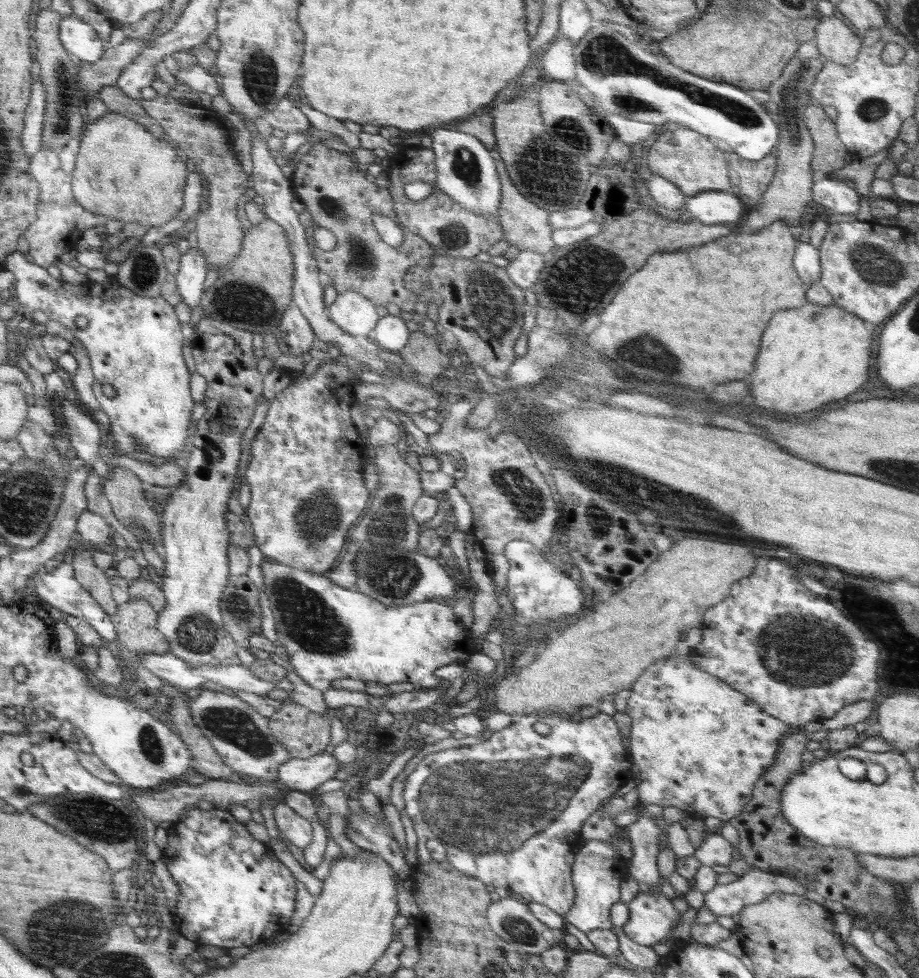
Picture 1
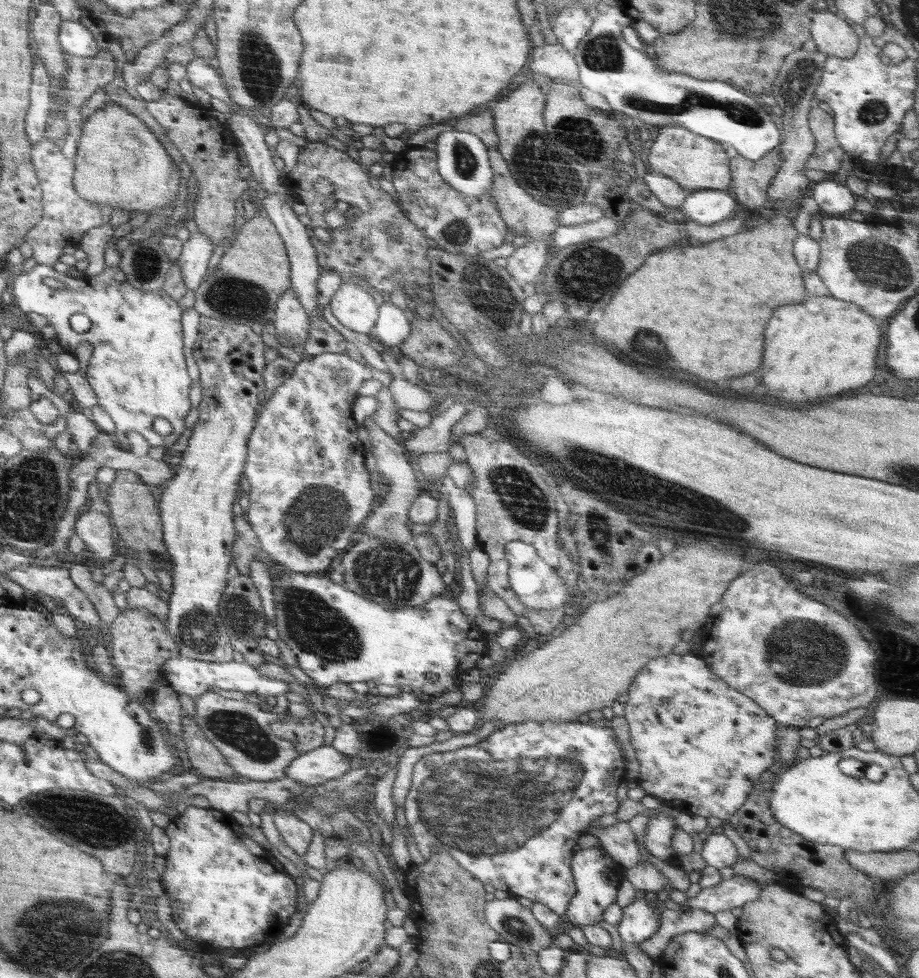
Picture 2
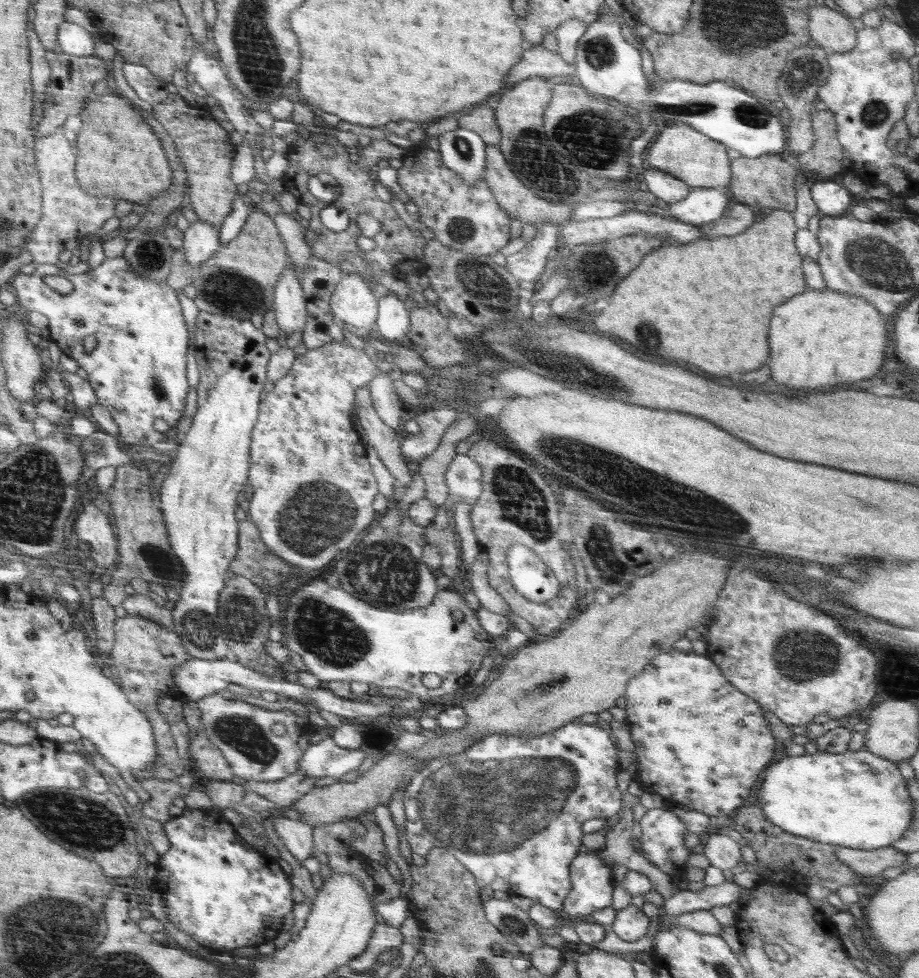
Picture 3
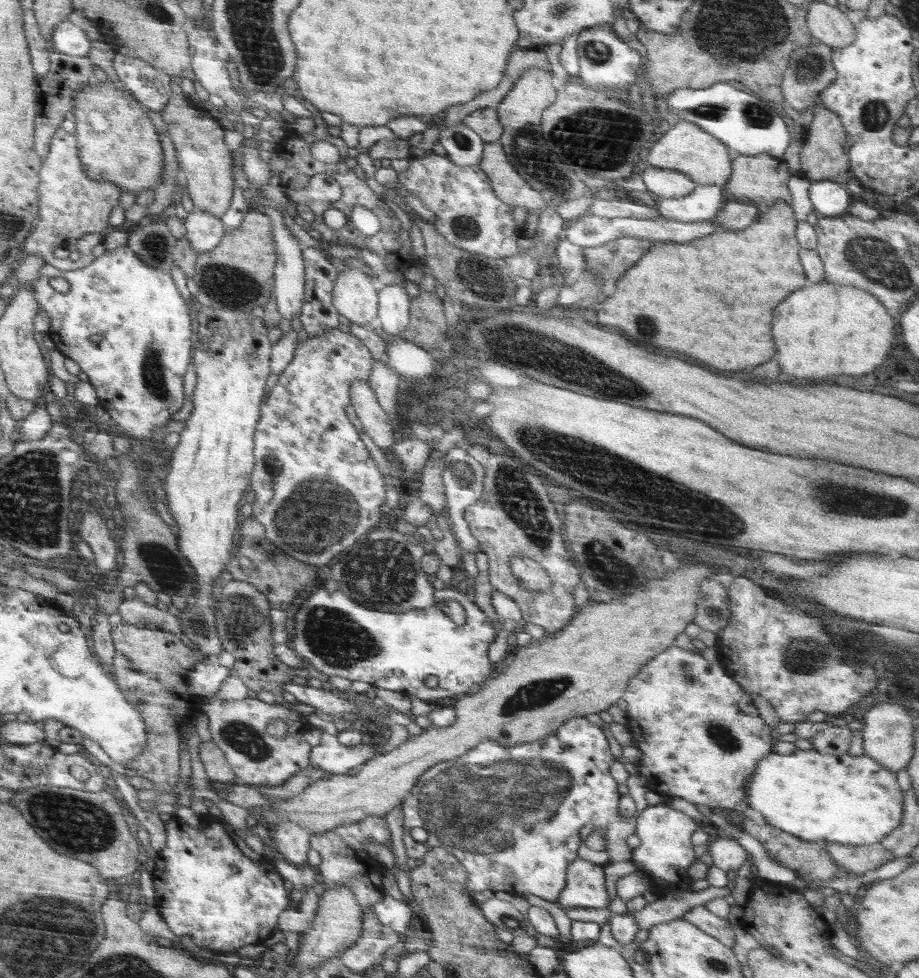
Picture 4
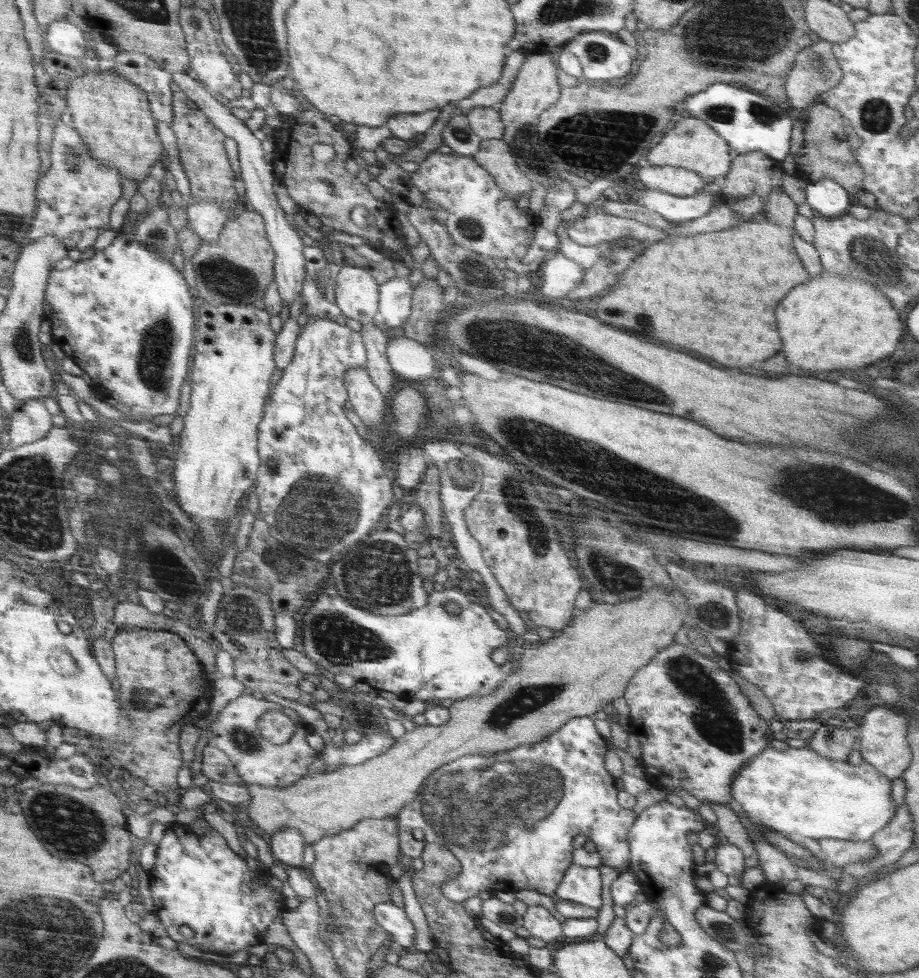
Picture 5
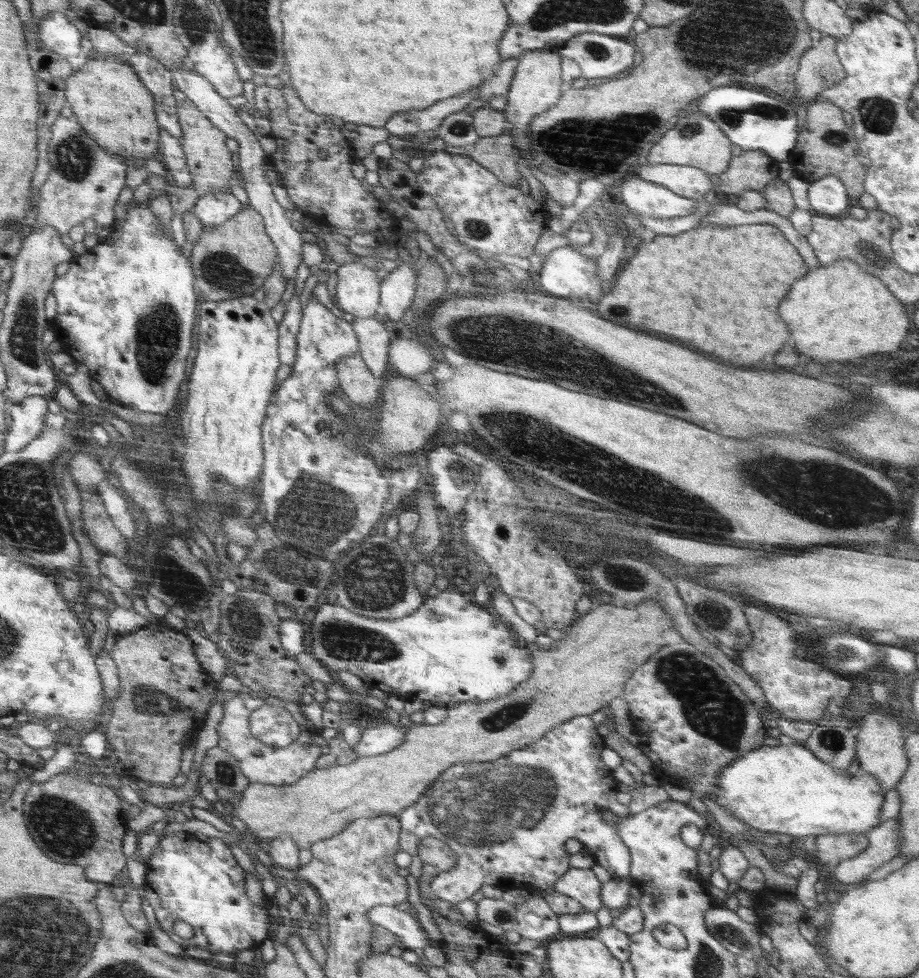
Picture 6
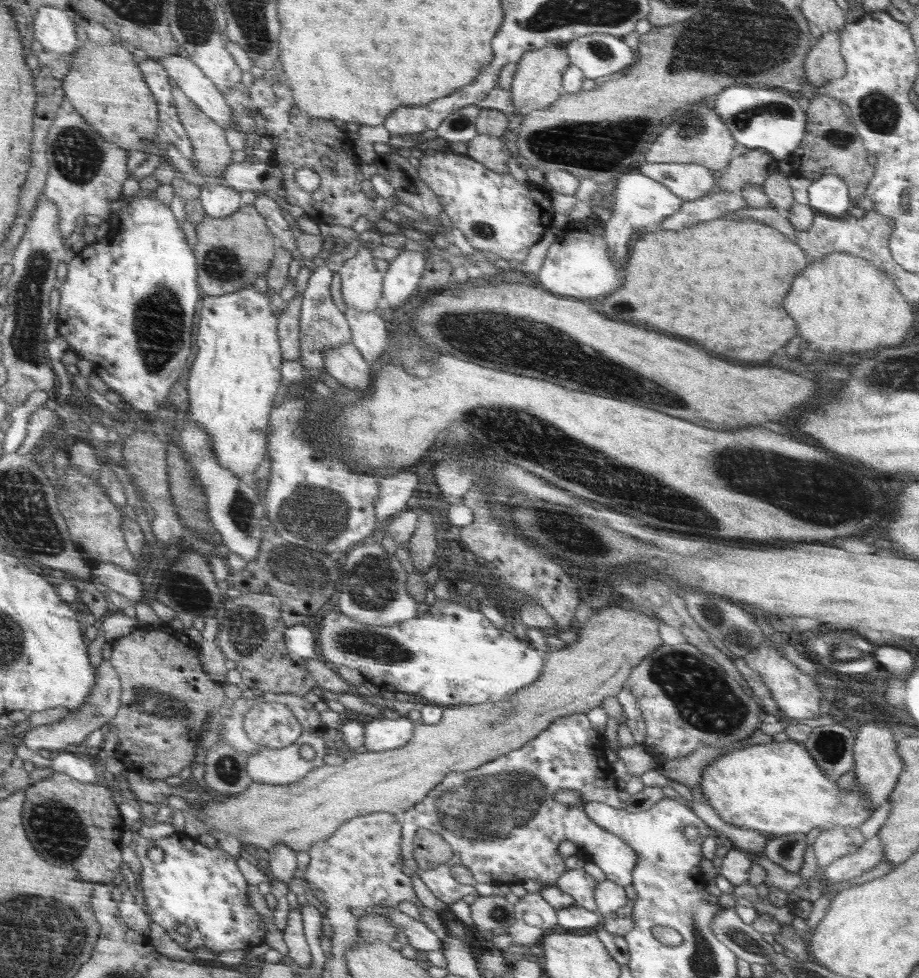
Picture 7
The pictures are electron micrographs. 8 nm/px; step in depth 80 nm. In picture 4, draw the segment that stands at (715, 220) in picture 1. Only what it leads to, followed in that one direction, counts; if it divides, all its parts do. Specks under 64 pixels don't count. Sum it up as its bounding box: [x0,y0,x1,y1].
[659,185,727,222]

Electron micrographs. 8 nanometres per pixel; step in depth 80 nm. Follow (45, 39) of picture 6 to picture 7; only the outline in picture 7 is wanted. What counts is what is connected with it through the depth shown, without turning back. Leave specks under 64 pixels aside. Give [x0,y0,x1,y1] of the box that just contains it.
[33,6,81,54]

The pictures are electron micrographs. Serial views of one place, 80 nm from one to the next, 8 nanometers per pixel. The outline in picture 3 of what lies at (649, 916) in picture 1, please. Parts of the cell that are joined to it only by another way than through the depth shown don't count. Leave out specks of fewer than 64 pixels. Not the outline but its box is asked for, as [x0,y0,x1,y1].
[612,904,649,942]

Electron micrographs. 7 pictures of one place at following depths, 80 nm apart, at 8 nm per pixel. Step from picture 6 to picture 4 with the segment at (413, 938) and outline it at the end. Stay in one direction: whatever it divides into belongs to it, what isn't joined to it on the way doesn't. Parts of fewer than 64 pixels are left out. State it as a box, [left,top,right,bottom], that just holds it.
[373,895,412,942]

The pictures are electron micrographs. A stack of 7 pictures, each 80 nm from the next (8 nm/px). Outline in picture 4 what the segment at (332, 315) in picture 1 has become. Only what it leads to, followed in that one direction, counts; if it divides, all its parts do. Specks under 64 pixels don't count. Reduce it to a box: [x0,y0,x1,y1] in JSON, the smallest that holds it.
[332,268,380,327]

